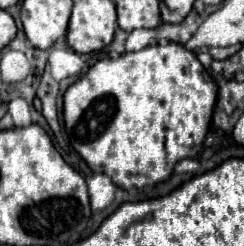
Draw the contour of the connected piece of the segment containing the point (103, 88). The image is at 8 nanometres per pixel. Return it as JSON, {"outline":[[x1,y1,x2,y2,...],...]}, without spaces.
{"outline":[[162,42,158,46,148,46,142,48,138,52,124,52,122,56,118,56,116,60,98,60,94,66,88,68,88,72,78,78,64,94,64,128,70,134,72,140,72,148,84,158,84,162,90,166,92,172,100,172,106,174,116,186,130,190,130,188,144,188,144,186,152,186,152,184,160,184,164,180,170,178,174,166,178,160,184,158,194,158,200,148,202,142,212,126,212,110,214,110,214,102,216,102,216,82,212,80,212,76,206,72,206,68,198,62,196,54,186,50,182,44,174,44,174,42]]}

